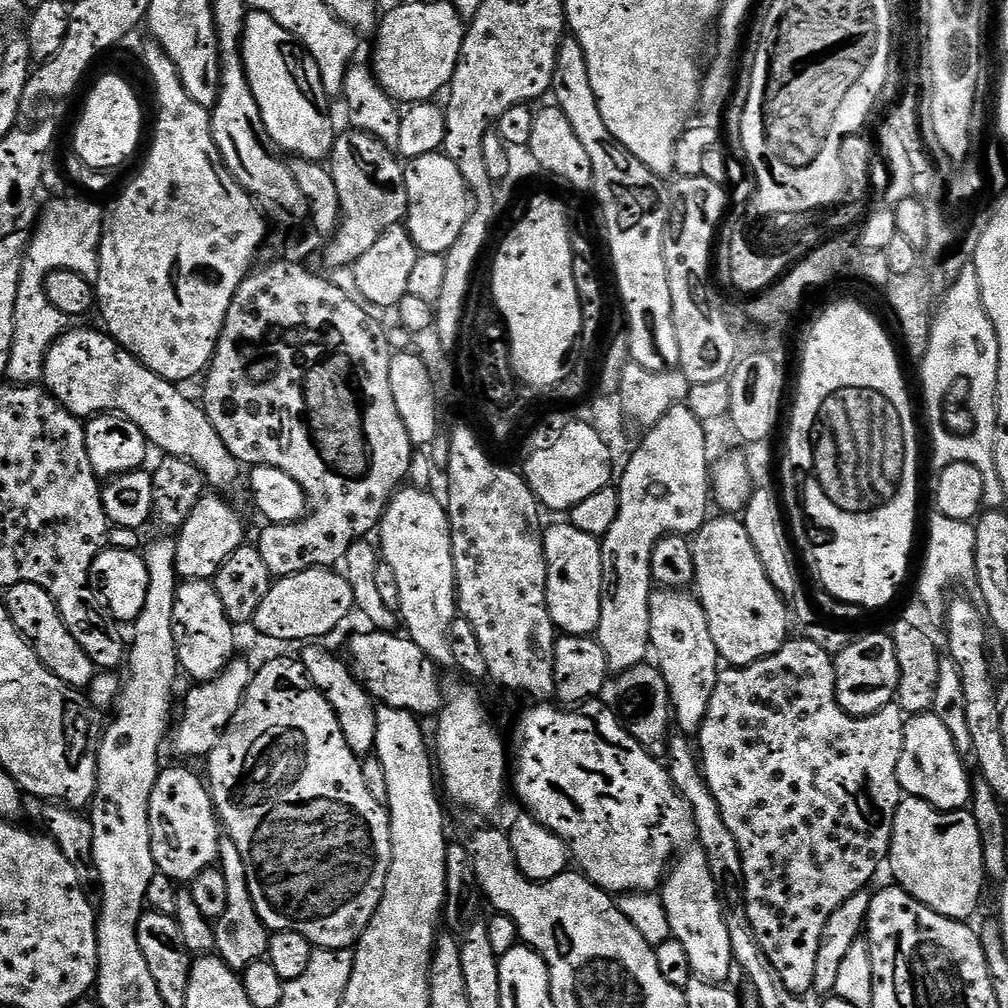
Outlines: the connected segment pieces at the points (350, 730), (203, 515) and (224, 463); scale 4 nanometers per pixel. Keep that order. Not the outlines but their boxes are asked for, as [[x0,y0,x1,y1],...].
[[302,642,376,758],[175,495,246,581],[42,327,242,490]]

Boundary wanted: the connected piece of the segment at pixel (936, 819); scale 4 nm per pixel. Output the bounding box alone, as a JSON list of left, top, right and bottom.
[886,795,986,922]

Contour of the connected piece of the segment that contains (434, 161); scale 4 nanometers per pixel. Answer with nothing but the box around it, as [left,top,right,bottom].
[404,151,470,256]

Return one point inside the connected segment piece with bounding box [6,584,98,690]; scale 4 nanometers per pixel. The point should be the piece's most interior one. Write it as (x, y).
(36, 615)

